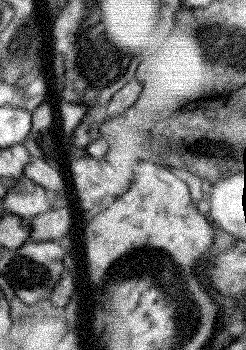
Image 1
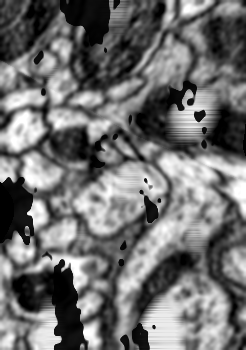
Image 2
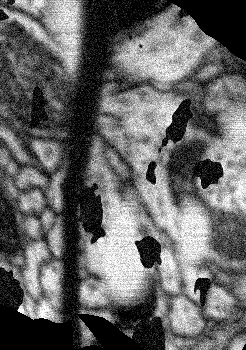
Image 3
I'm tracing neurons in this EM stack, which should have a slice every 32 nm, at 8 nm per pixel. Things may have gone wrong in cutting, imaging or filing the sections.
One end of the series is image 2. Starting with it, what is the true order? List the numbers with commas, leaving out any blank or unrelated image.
2, 3, 1

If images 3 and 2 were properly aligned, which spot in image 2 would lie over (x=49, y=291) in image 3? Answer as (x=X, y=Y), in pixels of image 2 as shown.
(x=5, y=125)

